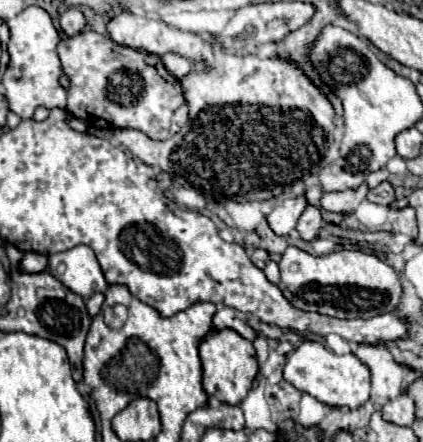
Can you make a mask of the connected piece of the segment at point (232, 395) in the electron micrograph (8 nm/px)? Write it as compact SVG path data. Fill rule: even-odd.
M209 329L209 333L199 343L199 359L203 365L203 389L209 397L217 397L227 405L239 405L247 397L251 383L259 371L251 341L247 341L233 329Z

